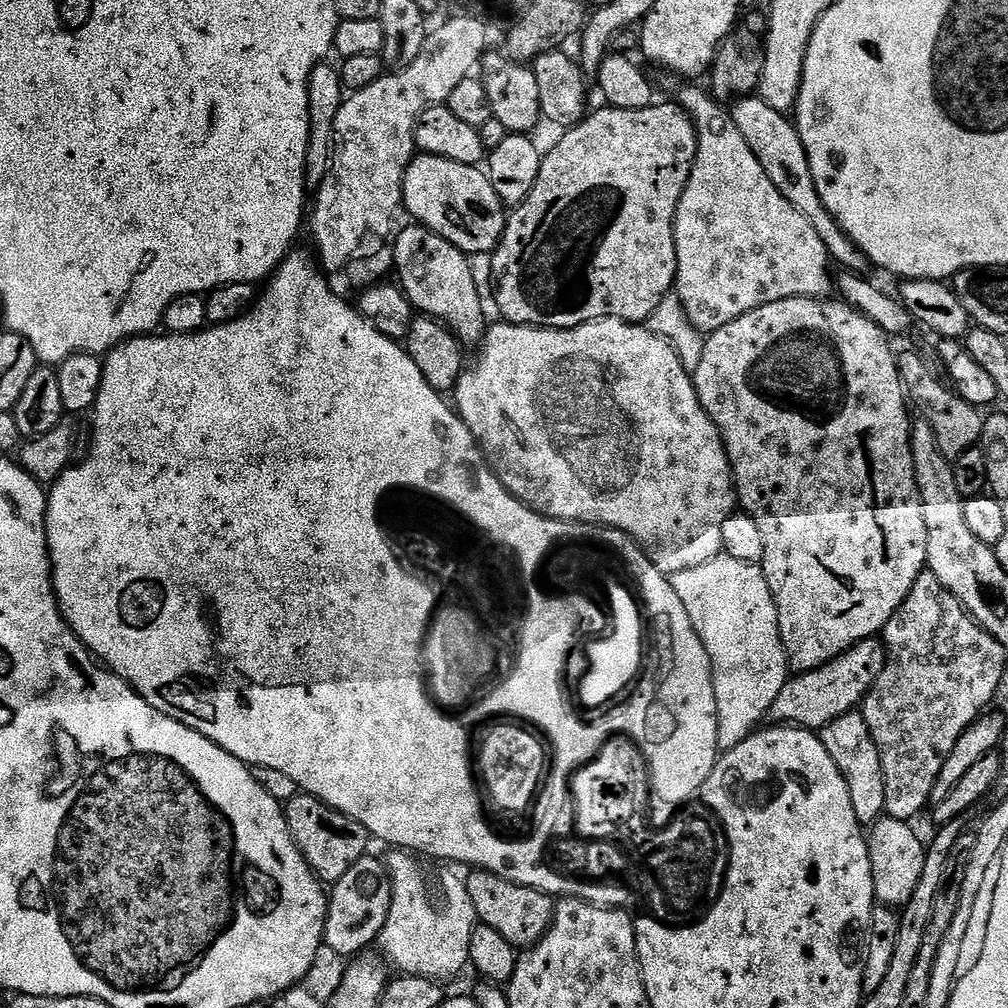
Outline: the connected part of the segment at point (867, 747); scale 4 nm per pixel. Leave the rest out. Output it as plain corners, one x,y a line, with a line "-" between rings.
863,711
847,712
842,714
842,718
834,718
834,722
819,729
818,735
822,746
826,746
830,758
834,758
838,770
844,776
846,786
850,790
850,802
854,806
854,814
861,825
875,824
881,816
885,815
886,786
882,774
880,751
866,726

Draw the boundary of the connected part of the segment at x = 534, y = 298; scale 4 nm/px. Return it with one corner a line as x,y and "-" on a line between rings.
675,102
669,104
653,103
651,108
643,108
642,110
622,110
611,106
603,106
597,112
589,111
579,124
573,124
571,128
563,133
564,137
553,146
549,152
543,153
540,169
538,170
538,178
534,182
534,190
530,190
530,194
516,208
511,209
512,217
508,220
508,225
504,228
504,233
500,236
500,245
496,248
496,253
492,256
492,280
496,283
496,308
501,312
503,319
510,324
521,324
522,326
530,326
531,328
573,328
574,326
582,326
586,322
594,322
601,320
607,316
613,316
619,320
624,320
628,324
644,324
650,314
654,314
654,310
658,310
658,306
673,291
676,282
676,243
674,242
674,225
676,225
676,207
682,198
682,190
686,190
686,182
692,173
694,166
694,158
696,157
696,128
692,124
692,118

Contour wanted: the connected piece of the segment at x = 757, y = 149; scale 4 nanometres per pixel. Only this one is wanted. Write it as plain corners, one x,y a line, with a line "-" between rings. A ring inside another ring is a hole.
758,96
737,99
731,105
730,111
739,133
746,139
746,144
753,151
762,170
766,171
767,178
773,182
775,189
798,210
798,214
810,222
810,226
813,226
818,233
818,238
826,246
829,257
835,263
837,261
844,266
845,271
856,274
867,273
866,270
869,271
870,265
864,253
838,226
833,216
826,210
825,204
818,198
817,187
814,186
813,175
810,174
808,156
793,121
785,113
766,105

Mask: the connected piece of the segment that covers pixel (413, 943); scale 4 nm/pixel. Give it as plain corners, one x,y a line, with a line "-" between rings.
404,850
389,853
386,867
392,883
392,897
386,926
380,931
379,955
393,969
396,967
397,973
445,982
470,964
470,938
478,921
474,906
468,901
468,889
463,883
454,885
448,897
439,904
428,889
428,880
420,869
421,861

